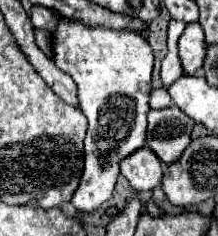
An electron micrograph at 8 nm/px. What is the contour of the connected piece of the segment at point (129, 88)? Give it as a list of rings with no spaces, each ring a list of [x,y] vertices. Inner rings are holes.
[[[60,17],[52,33],[52,61],[54,65],[68,73],[78,87],[78,107],[88,119],[88,133],[84,139],[84,173],[82,181],[72,197],[72,205],[78,213],[90,213],[98,209],[106,199],[112,197],[116,177],[120,173],[118,163],[140,149],[146,143],[146,115],[150,111],[150,77],[154,65],[154,53],[144,33],[136,29],[106,29],[104,25],[86,25],[78,19]]]

